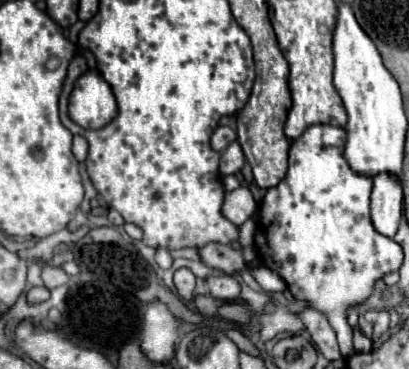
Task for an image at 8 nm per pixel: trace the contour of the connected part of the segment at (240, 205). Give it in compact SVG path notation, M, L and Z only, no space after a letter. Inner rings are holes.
M238 187L230 193L226 193L222 213L226 219L230 219L234 225L242 225L248 221L256 211L256 201L248 187Z

